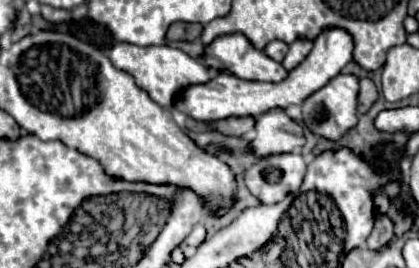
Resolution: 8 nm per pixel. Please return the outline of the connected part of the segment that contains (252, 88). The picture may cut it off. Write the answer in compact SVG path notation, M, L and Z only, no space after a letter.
M326 28L314 38L312 52L304 58L302 64L298 64L286 80L278 84L270 82L250 82L242 80L230 74L218 74L210 78L206 84L192 84L182 88L178 96L174 98L172 110L182 112L194 120L202 122L214 122L220 118L230 116L258 116L262 112L268 112L270 108L288 108L290 104L302 104L312 92L326 86L328 80L340 74L340 70L352 60L354 52L354 38L344 28Z

